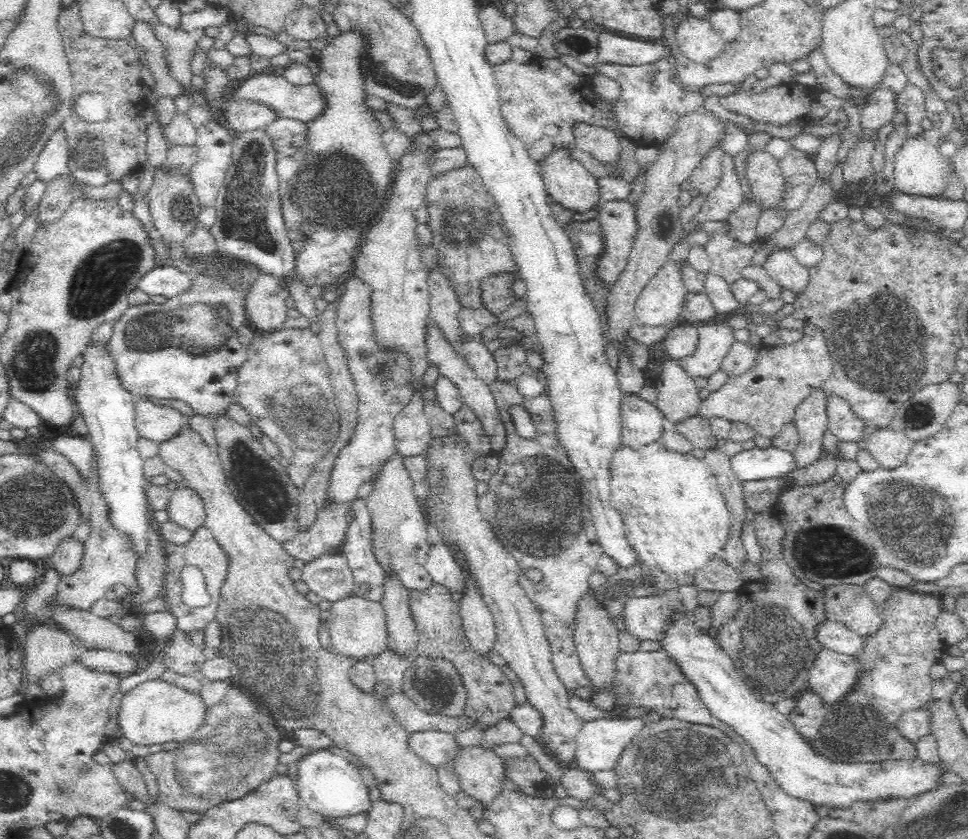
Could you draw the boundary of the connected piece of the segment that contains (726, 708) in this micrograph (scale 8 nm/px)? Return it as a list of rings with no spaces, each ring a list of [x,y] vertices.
[[[679,614],[673,619],[675,624],[669,629],[667,638],[660,641],[662,648],[666,649],[684,669],[688,679],[696,685],[697,692],[710,712],[724,724],[732,727],[752,747],[753,754],[758,762],[766,767],[774,782],[788,796],[794,799],[807,800],[817,806],[828,806],[835,808],[849,808],[855,802],[875,802],[876,800],[914,799],[920,794],[936,790],[944,785],[944,778],[949,768],[940,761],[922,761],[920,757],[906,759],[880,759],[875,761],[835,761],[826,757],[824,753],[816,751],[814,746],[796,730],[794,723],[778,711],[774,705],[757,700],[751,692],[751,688],[742,680],[737,673],[732,659],[726,654],[716,638],[709,636],[707,632],[700,630],[693,620],[686,621]]]

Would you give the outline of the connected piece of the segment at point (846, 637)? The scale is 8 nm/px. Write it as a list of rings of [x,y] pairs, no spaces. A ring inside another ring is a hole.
[[[826,620],[819,627],[817,640],[826,648],[840,654],[847,654],[848,656],[855,656],[864,650],[864,637],[852,634],[840,623]]]

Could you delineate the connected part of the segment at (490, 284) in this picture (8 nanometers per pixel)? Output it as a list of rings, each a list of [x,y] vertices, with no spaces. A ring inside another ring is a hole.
[[[510,274],[510,276],[490,276],[486,282],[482,282],[482,289],[484,289],[484,303],[486,308],[498,316],[504,310],[507,310],[519,298],[512,292],[512,284],[517,276]]]

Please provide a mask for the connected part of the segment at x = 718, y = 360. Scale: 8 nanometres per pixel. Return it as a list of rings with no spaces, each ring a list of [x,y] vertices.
[[[722,322],[702,323],[697,326],[697,333],[699,337],[692,356],[676,360],[678,367],[693,380],[710,378],[712,374],[722,370],[726,353],[736,341],[731,328]]]

